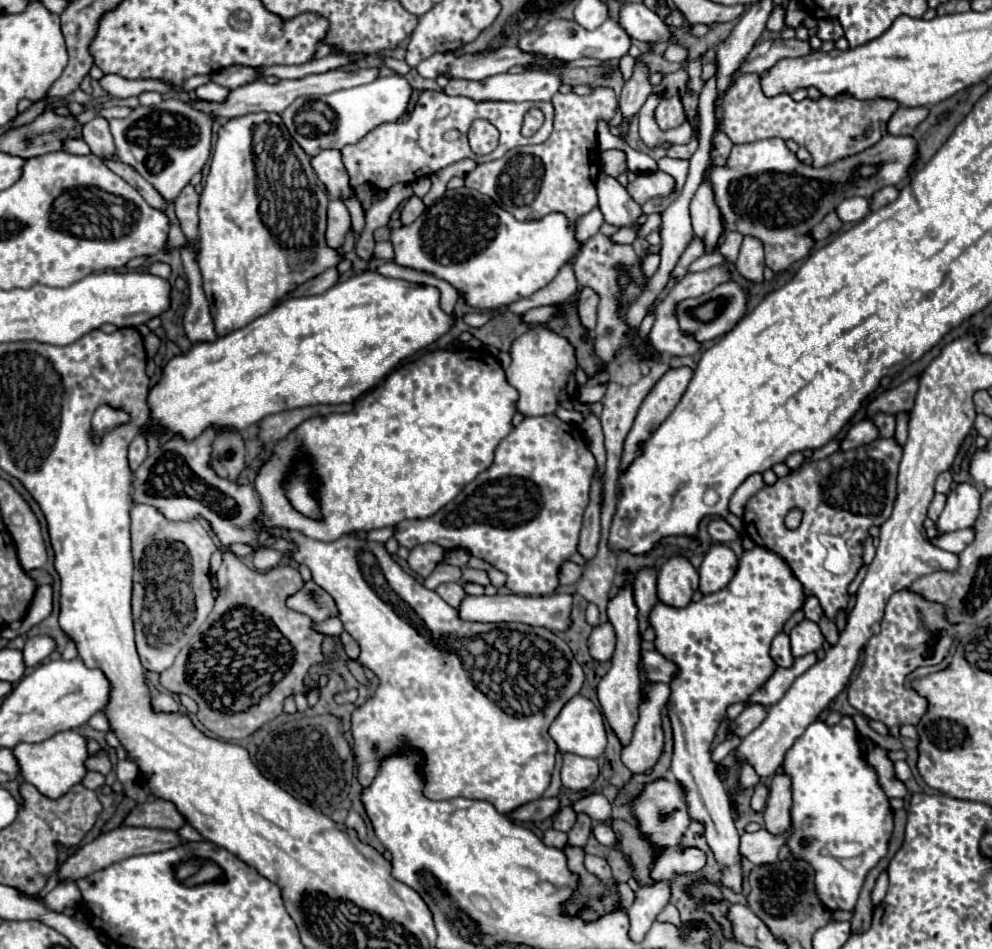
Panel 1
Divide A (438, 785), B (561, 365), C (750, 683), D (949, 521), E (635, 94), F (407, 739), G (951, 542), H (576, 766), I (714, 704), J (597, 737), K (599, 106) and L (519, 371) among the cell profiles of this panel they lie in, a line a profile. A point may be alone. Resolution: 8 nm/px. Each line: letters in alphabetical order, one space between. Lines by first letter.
A F
B L
C I
D
E
G
H
J
K

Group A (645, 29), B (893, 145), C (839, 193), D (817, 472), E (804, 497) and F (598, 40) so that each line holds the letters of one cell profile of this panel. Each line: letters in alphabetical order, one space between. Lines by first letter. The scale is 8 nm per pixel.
A
B C
D E
F

